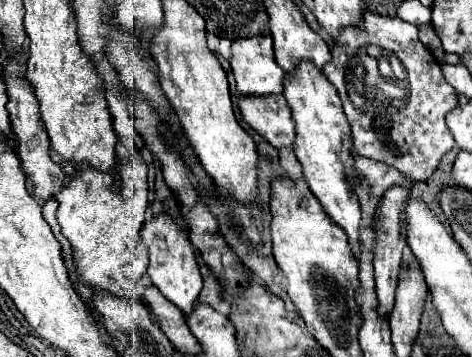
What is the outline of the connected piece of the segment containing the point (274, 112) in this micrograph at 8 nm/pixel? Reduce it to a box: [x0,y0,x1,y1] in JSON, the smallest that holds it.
[239,95,295,147]

